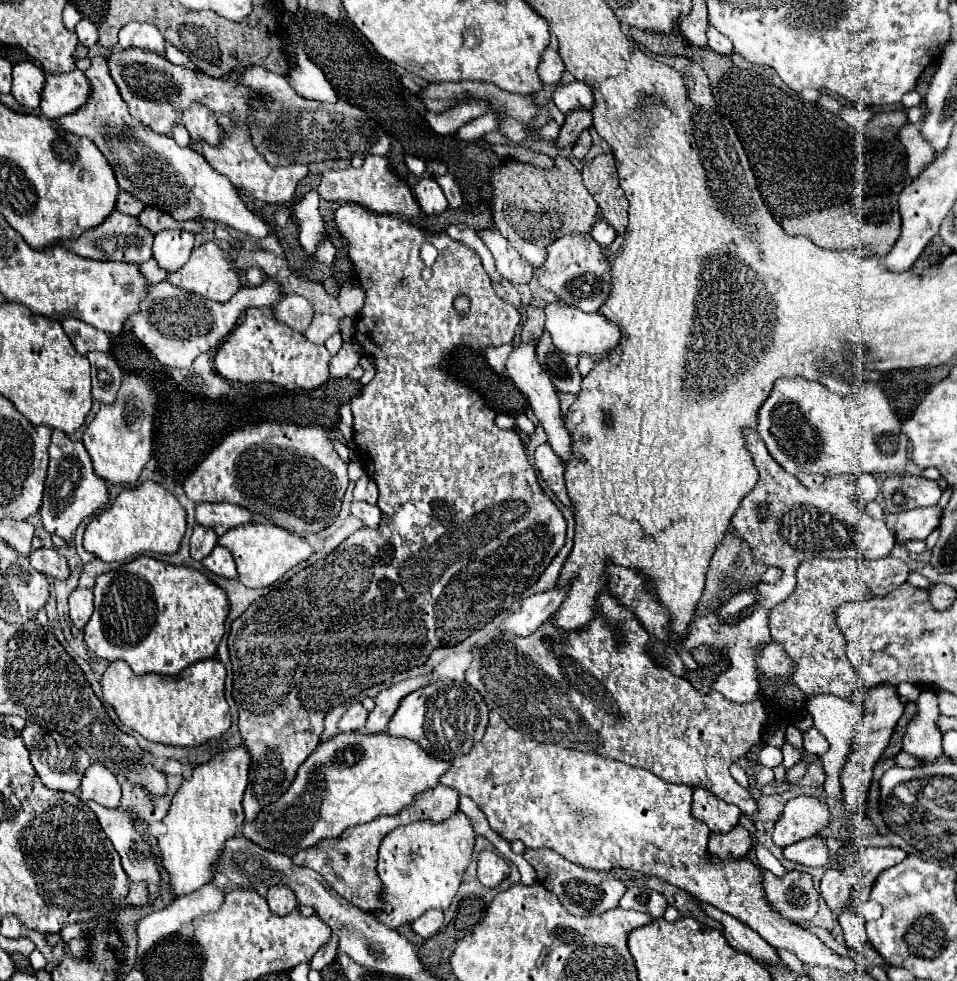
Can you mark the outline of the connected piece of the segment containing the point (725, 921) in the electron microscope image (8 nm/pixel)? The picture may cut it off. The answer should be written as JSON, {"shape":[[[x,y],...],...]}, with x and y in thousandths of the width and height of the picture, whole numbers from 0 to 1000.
{"shape":[[[727,918],[727,920],[734,925],[736,931],[742,931],[744,937],[754,941],[754,945],[757,945],[754,951],[765,965],[769,965],[769,967],[773,965],[773,967],[777,967],[777,971],[782,969],[782,973],[788,976],[794,982],[815,982],[811,967],[807,963],[803,963],[788,947],[784,947],[775,939],[767,937],[765,933],[748,927],[746,923],[740,923],[740,920],[734,920],[734,918]]]}

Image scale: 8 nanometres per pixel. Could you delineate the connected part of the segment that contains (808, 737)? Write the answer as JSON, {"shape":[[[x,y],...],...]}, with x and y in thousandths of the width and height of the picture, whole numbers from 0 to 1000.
{"shape":[[[848,741],[840,747],[840,766],[851,770],[861,770],[865,766],[865,753],[853,741]]]}

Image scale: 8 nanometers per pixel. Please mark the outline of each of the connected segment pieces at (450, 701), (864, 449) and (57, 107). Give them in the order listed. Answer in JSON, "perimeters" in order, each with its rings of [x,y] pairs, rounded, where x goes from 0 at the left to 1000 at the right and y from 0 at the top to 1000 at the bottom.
{"perimeters":[[[[460,692],[426,706],[414,727],[410,729],[403,747],[410,751],[424,751],[437,757],[449,772],[468,776],[470,772],[487,770],[506,749],[510,739],[510,721],[502,706],[487,694]]],[[[838,384],[815,386],[792,417],[790,441],[800,452],[800,458],[809,466],[809,470],[842,496],[855,496],[861,492],[861,486],[869,486],[876,482],[940,484],[945,482],[949,470],[949,448],[940,439],[940,429],[930,417],[930,411],[922,397],[907,388],[894,388],[892,399],[878,405],[865,401],[865,397],[859,397],[855,388],[842,388]]],[[[75,70],[63,76],[48,76],[46,91],[42,95],[42,111],[50,121],[61,121],[77,115],[92,101],[94,87],[84,70]]]]}

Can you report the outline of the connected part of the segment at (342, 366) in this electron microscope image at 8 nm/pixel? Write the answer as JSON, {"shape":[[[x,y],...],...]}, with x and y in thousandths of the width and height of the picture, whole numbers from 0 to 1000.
{"shape":[[[359,348],[357,356],[345,366],[345,382],[347,384],[362,384],[376,368],[378,358],[372,348]]]}

